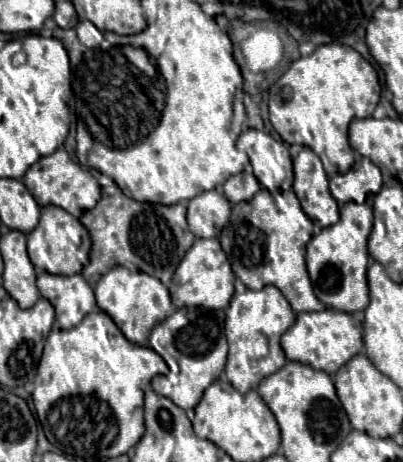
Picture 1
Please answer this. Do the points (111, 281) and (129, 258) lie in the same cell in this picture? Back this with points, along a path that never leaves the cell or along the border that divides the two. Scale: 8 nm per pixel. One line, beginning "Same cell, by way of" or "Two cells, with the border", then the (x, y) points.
Two cells, with the border (96, 285), (99, 277), (109, 272), (114, 266), (123, 266), (128, 268), (128, 270), (145, 272), (162, 281)

